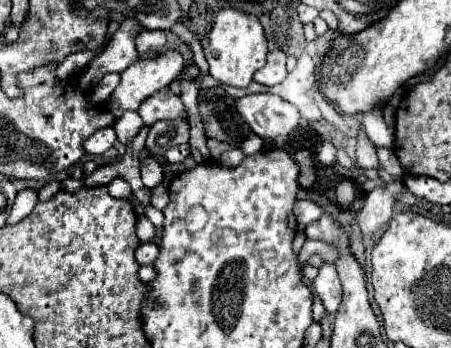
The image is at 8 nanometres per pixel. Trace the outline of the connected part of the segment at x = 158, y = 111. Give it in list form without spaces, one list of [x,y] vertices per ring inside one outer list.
[[[162,89],[154,97],[146,99],[140,105],[138,113],[144,119],[144,125],[148,125],[148,127],[152,127],[156,121],[162,121],[162,119],[184,119],[184,121],[188,121],[188,111],[186,111],[184,103],[170,89]]]

